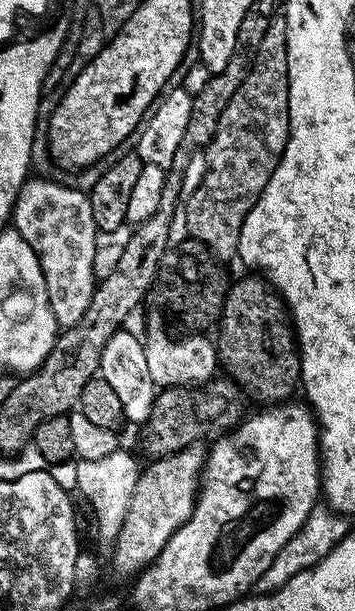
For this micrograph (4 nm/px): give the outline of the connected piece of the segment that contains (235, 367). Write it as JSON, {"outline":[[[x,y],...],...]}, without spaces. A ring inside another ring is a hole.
{"outline":[[[248,273],[245,279],[231,284],[224,295],[224,308],[220,314],[218,330],[220,336],[215,336],[214,342],[219,351],[219,366],[245,392],[249,391],[260,405],[280,405],[291,400],[300,387],[300,353],[296,345],[296,337],[290,326],[290,316],[275,290],[263,278]]]}

